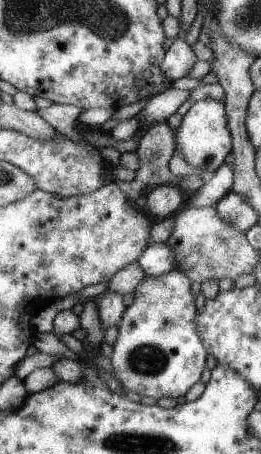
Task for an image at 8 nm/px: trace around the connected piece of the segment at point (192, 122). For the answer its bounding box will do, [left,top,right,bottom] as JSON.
[174,99,231,182]

